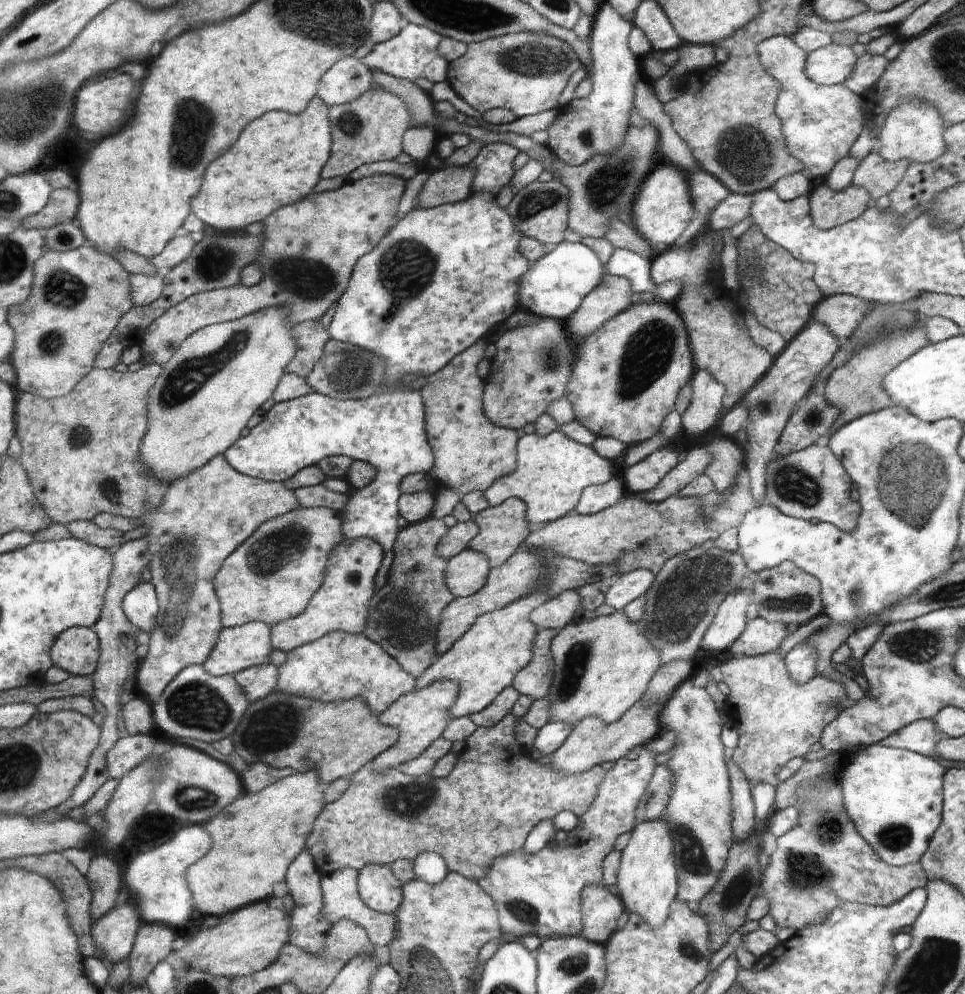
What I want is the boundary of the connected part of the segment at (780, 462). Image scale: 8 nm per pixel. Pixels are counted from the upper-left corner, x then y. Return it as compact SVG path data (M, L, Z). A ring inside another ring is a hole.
M825 443L775 455L765 470L766 492L771 504L790 517L819 520L853 532L861 516L861 503L850 499L852 479L839 458Z

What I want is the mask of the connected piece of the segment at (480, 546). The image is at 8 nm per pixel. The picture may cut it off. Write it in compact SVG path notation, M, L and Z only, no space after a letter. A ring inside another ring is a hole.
M510 497L495 507L488 507L474 516L479 533L468 543L468 548L483 552L490 559L490 568L502 566L531 533L528 527L528 507L522 499Z

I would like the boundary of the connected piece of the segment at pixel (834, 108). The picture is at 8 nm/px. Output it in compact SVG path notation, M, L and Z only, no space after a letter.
M774 35L762 41L757 46L762 66L778 79L781 83L780 96L777 98L776 111L781 121L782 134L785 137L786 146L789 153L803 162L805 168L812 172L815 178L824 178L828 176L833 166L850 154L851 146L863 131L864 102L865 98L853 94L853 92L844 84L840 85L819 85L811 78L808 78L805 71L807 61L807 52L796 46L795 42L784 35Z

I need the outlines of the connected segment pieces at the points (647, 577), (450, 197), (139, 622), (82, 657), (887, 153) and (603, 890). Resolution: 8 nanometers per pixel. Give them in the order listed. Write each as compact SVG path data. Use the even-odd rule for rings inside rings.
M634 569L629 573L617 574L611 579L604 604L622 611L629 602L648 592L654 580L656 576L648 569Z
M446 165L431 171L415 201L416 207L435 207L468 198L477 181L476 171L470 165Z
M153 582L138 585L125 598L126 614L144 634L152 634L158 628L161 610L161 599Z
M72 627L58 637L53 648L56 665L73 675L89 677L101 665L101 636L90 627Z
M915 97L899 103L892 109L881 126L881 132L876 150L890 161L908 159L910 162L927 163L934 161L945 152L947 146L944 141L946 124L937 113L936 107L926 105Z
M590 885L584 890L582 894L582 922L584 923L584 930L580 935L588 937L591 941L604 943L608 938L616 932L616 920L620 918L620 914L624 912L624 904L622 899L618 896L618 892L614 892L610 886L606 885Z

